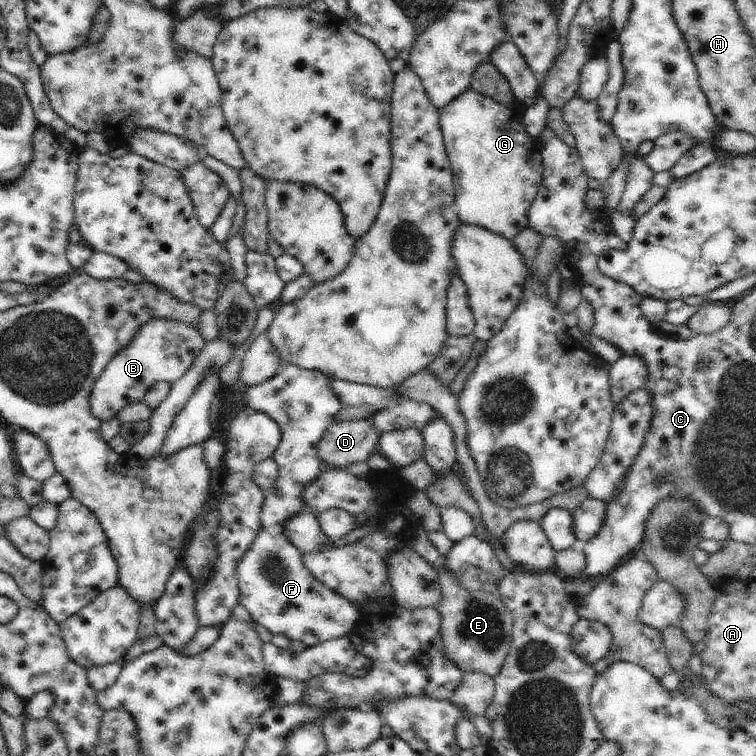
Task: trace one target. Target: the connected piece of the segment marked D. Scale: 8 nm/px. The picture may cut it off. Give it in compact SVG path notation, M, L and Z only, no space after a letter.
M358 419L332 423L324 432L318 444L318 458L321 458L330 468L350 470L350 465L367 461L376 452L382 432L374 428L371 419Z

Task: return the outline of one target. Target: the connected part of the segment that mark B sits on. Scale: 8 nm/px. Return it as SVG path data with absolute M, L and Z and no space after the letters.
M166 318L150 320L136 332L134 340L126 348L113 355L108 366L96 379L90 392L92 416L101 421L110 420L128 404L142 401L144 394L156 382L165 380L172 385L190 370L190 366L206 344L195 325L172 322Z

